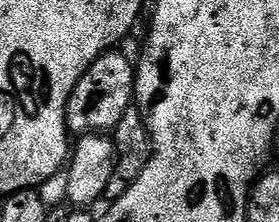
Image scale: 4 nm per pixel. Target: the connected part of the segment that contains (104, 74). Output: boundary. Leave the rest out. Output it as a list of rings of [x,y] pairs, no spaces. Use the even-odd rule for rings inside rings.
[[[106,52],[97,58],[74,88],[65,112],[65,125],[70,135],[101,136],[116,131],[119,120],[123,120],[125,113],[134,105],[137,85],[135,66],[117,53],[121,52]]]

